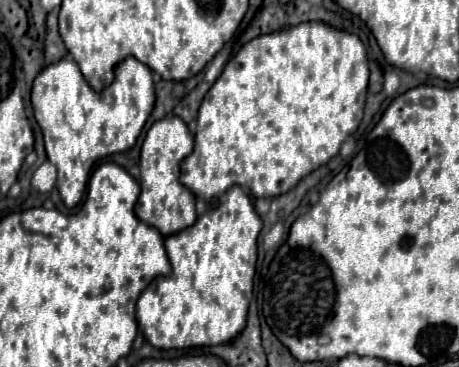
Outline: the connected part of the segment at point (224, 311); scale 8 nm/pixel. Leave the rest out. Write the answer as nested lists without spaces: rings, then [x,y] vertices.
[[[236,186],[220,198],[218,208],[208,208],[192,228],[164,240],[172,272],[166,278],[152,280],[136,304],[138,326],[154,348],[220,346],[232,342],[246,328],[260,230],[262,220],[250,196]]]

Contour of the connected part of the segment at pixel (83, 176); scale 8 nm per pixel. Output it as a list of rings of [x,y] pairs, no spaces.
[[[64,58],[46,66],[32,86],[34,118],[44,134],[48,160],[58,168],[58,192],[66,208],[82,202],[90,172],[96,162],[110,154],[130,150],[142,134],[156,102],[152,72],[136,58],[116,66],[114,82],[102,92],[94,92],[84,80],[78,64]]]

